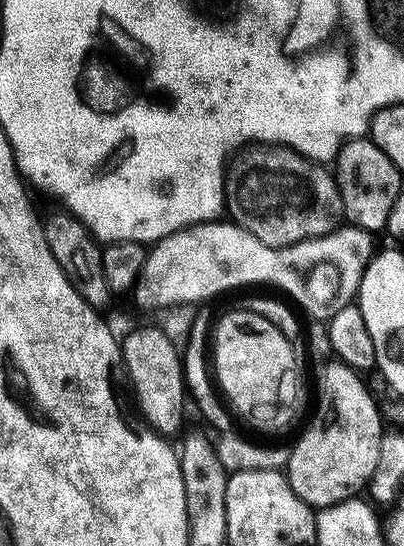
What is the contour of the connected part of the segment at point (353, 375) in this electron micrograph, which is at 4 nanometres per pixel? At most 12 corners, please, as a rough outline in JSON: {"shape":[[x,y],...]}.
{"shape":[[321,363],[284,468],[311,508],[369,487],[384,433],[359,371]]}

